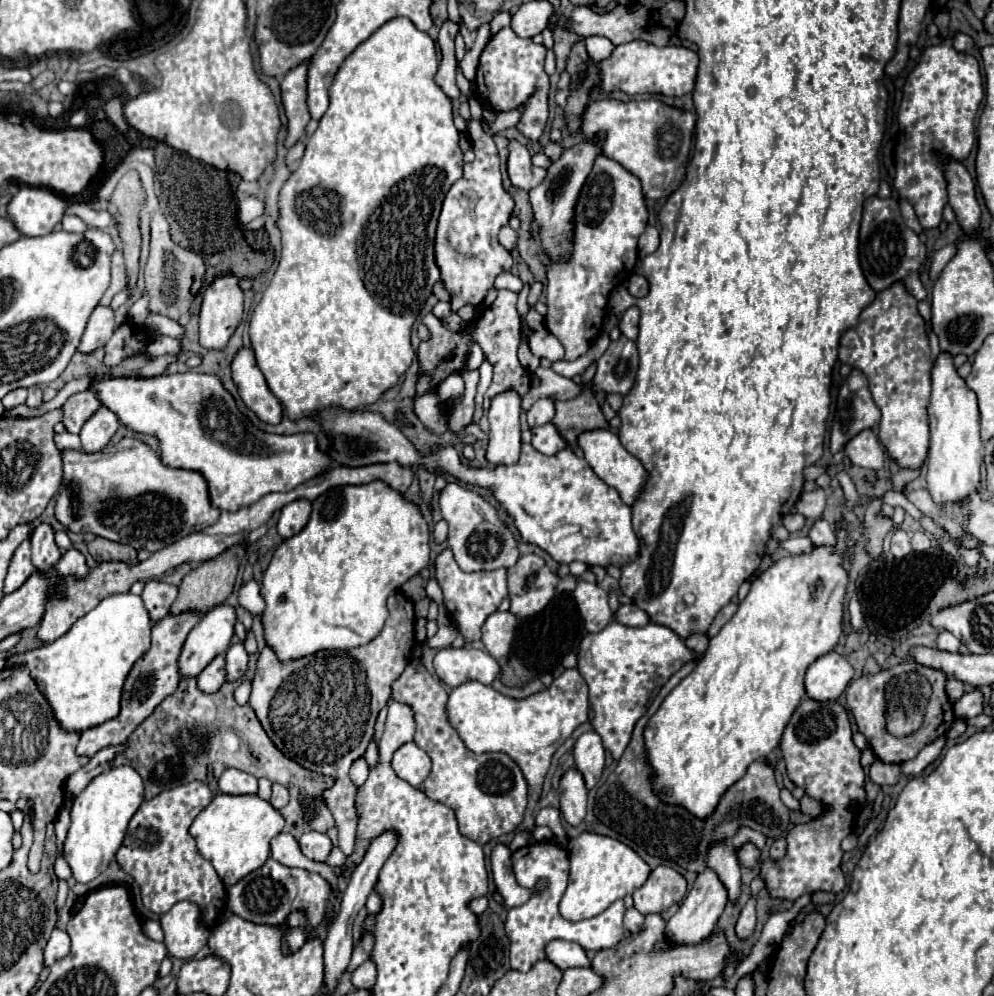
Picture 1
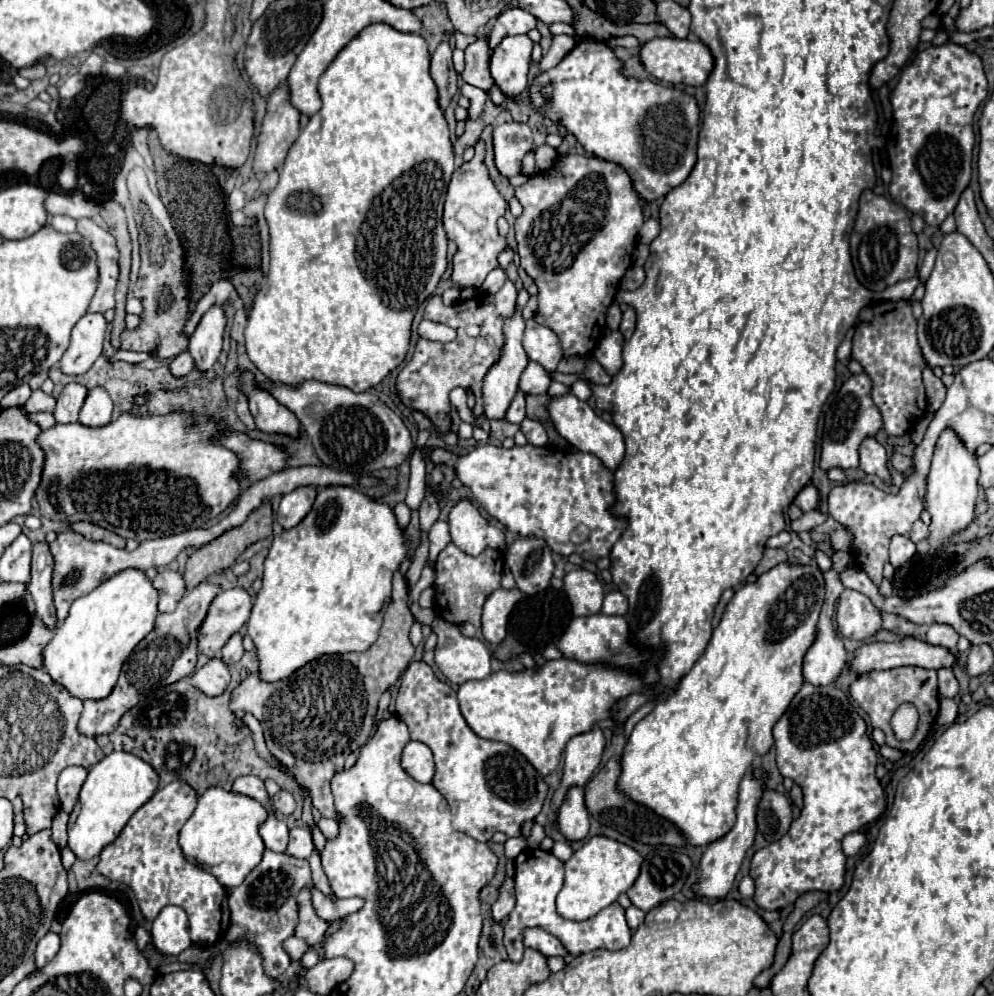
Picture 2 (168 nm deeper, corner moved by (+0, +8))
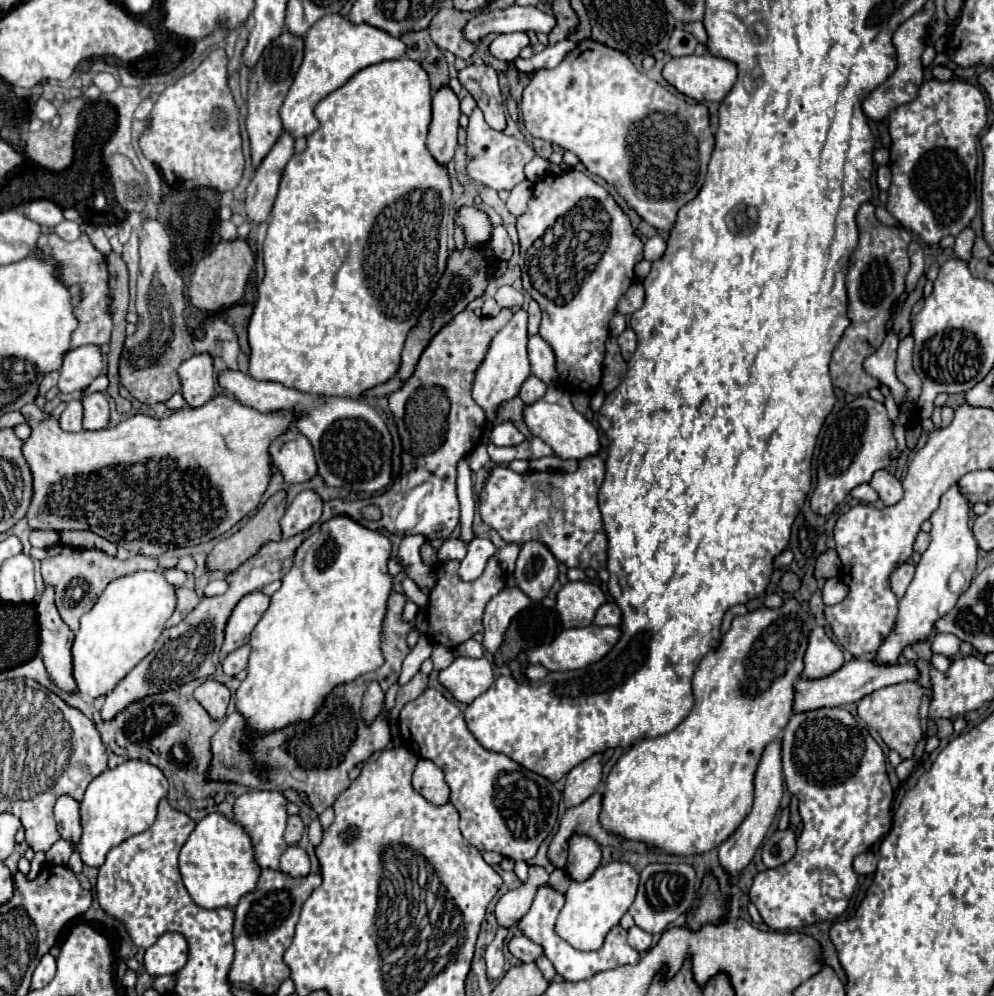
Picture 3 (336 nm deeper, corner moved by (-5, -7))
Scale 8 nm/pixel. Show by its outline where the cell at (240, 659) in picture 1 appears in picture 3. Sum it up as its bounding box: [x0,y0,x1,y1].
[222,645,250,677]

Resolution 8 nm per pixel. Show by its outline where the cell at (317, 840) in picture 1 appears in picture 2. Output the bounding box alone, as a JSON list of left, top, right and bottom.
[287,828,315,858]

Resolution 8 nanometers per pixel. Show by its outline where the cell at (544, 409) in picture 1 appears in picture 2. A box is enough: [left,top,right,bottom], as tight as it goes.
[519,362,551,394]

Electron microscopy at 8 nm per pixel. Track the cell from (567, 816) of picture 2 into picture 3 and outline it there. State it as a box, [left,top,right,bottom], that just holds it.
[568,837,602,881]

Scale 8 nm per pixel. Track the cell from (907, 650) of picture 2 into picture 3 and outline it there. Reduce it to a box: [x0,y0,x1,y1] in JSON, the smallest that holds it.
[792,659,918,713]

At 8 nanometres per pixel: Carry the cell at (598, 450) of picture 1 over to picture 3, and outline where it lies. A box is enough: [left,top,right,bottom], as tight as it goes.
[522,385,600,459]

